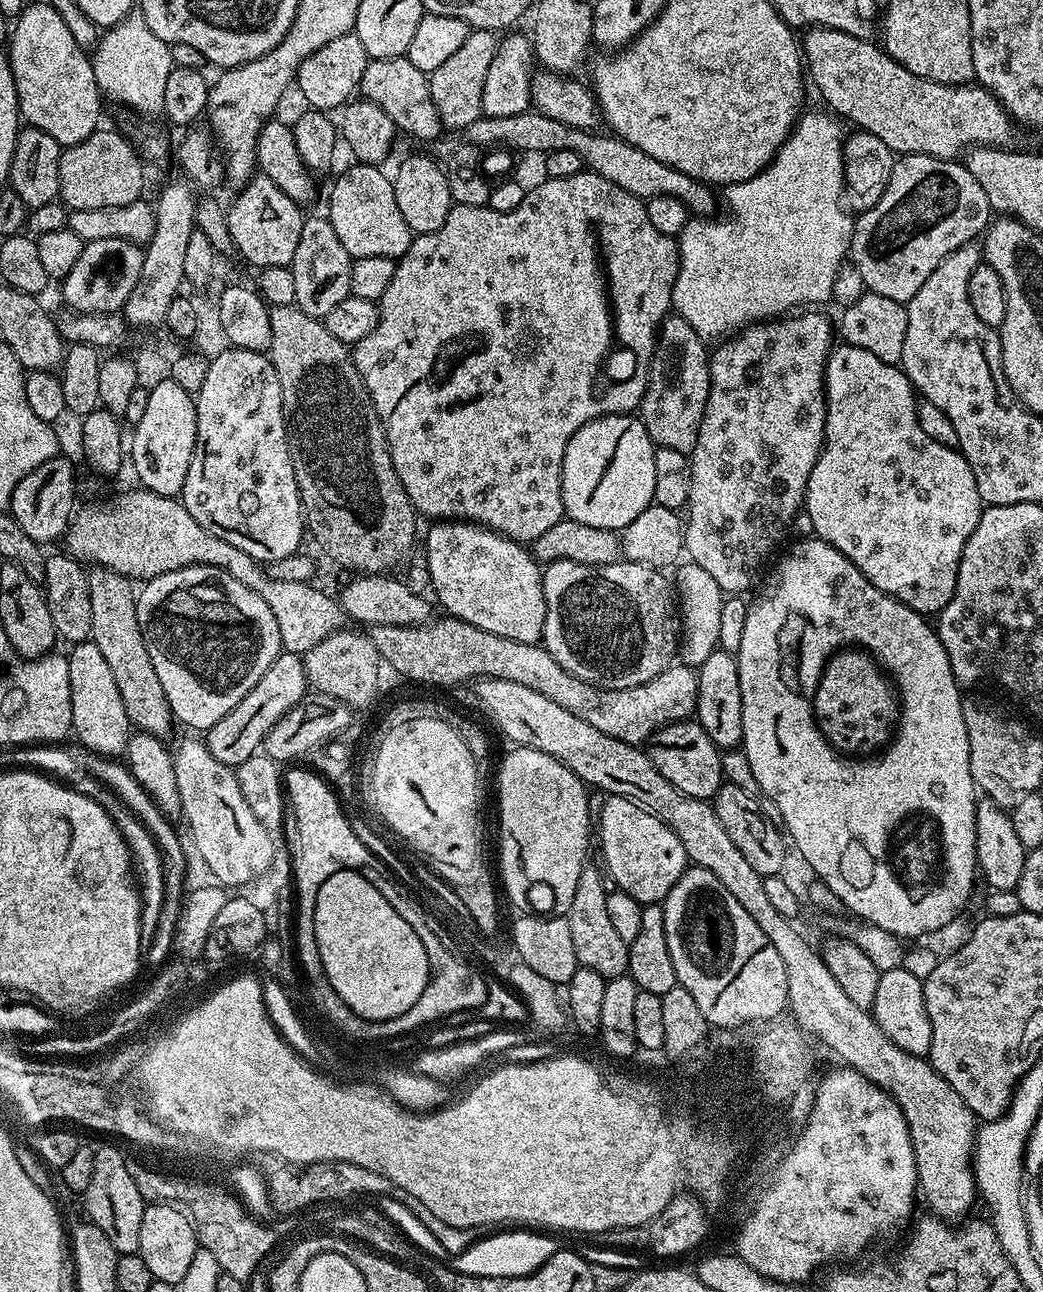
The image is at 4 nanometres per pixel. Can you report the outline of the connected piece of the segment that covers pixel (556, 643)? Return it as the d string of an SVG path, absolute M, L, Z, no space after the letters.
M556 560L543 569L542 575L544 577L544 597L546 598L546 622L544 623L542 644L556 659L558 666L562 666L570 674L574 674L574 678L597 684L603 688L629 688L638 686L642 682L650 682L650 678L662 674L662 670L666 670L668 665L677 659L678 604L674 599L673 585L670 583L669 577L668 580L664 577L665 573L661 569L627 562L617 562L606 566L586 566L569 560Z

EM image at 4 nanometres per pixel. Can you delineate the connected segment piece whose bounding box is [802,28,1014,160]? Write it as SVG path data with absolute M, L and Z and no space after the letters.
M810 28L803 33L802 36L802 56L806 61L806 72L810 77L810 84L820 91L820 96L829 104L831 111L835 113L837 117L849 120L852 124L857 124L855 127L862 132L869 132L876 138L880 138L882 142L886 144L895 154L926 154L927 156L937 156L940 160L951 160L959 157L965 150L974 148L977 146L1004 146L1009 142L1008 139L1012 136L1012 128L1014 129L1014 121L1009 116L1006 109L998 102L998 98L992 95L987 88L981 88L979 84L975 82L969 82L967 84L943 84L942 82L934 82L933 80L927 80L922 78L918 74L914 74L910 70L906 70L906 66L898 64L893 56L888 55L884 51L883 47L879 43L872 44L871 39L859 40L857 36L851 36L845 32L839 32L833 28Z

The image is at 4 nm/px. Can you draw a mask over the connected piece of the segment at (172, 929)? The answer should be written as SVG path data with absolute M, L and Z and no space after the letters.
M123 763L115 766L116 772L114 776L114 783L111 783L110 788L115 795L134 813L139 820L150 831L151 836L154 837L158 849L162 853L162 868L165 882L165 896L163 897L163 904L159 916L159 924L156 928L153 942L146 948L146 960L154 965L154 968L161 967L167 960L165 960L170 952L173 951L175 945L176 928L180 920L180 912L183 908L183 899L186 895L184 888L185 878L185 864L186 864L186 846L183 845L173 824L164 815L163 811L155 804L149 793L142 788L140 782L134 778L130 769Z

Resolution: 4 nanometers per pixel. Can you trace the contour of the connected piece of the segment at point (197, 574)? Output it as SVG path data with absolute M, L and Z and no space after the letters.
M195 564L158 574L139 589L136 609L146 650L150 650L150 662L154 662L162 690L166 690L172 715L188 730L207 730L214 726L214 722L222 722L222 718L226 718L226 714L230 714L230 710L258 686L262 674L270 670L282 651L274 610L270 610L250 586L242 586L238 578L230 578L226 570L218 570L209 564Z

